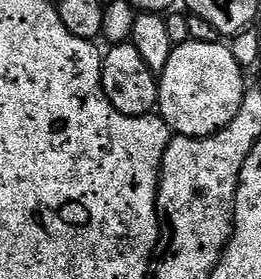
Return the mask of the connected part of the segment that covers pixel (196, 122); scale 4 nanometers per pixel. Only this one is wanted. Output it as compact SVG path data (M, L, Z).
M189 39L174 45L169 62L165 62L165 70L158 77L158 115L171 127L172 133L192 138L213 136L233 122L243 101L243 76L244 68L233 58L226 43Z

